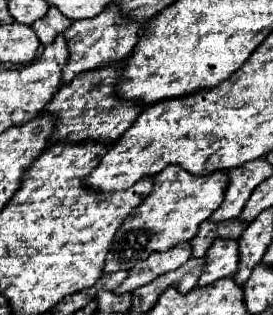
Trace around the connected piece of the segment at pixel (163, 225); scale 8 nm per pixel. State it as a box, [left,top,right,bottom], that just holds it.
[104,165,228,273]

